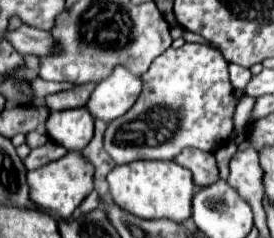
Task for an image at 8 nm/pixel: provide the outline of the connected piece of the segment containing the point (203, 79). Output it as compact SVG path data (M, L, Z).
M185 43L179 49L169 47L161 53L141 75L143 91L137 103L117 121L111 121L105 131L105 151L115 159L117 165L139 161L139 159L175 159L183 149L201 149L207 153L215 153L221 145L225 145L233 133L233 113L237 107L237 97L233 93L233 85L229 81L229 63L225 57L199 43Z

